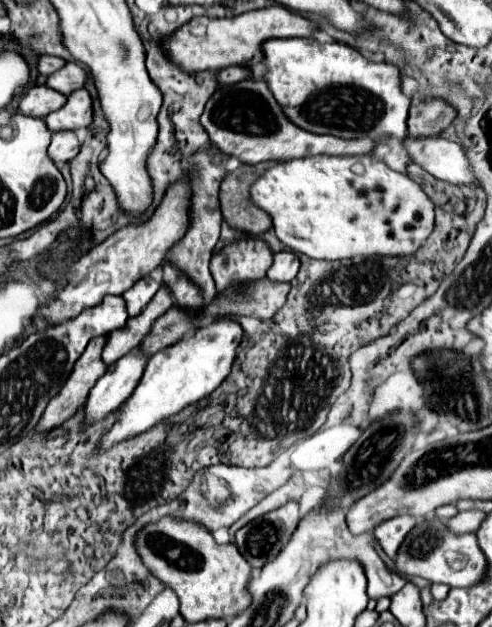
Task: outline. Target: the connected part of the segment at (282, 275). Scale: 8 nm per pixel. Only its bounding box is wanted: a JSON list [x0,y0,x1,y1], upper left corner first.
[267,250,299,282]

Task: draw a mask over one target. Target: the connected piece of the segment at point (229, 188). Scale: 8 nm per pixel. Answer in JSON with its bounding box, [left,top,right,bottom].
[219,164,271,236]

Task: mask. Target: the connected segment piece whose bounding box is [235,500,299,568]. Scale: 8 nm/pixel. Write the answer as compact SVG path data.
M287 502L285 506L245 524L237 532L237 548L241 556L253 566L261 568L273 560L279 550L289 542L299 524L299 502Z

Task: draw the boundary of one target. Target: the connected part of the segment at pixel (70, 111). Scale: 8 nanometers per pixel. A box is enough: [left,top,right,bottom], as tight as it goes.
[43,90,91,132]

